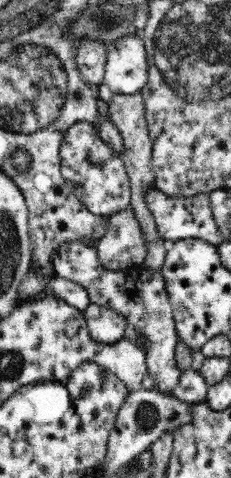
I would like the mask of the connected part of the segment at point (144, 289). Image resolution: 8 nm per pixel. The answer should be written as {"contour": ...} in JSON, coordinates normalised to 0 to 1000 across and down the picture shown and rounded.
{"contour":[[[281,506],[251,515],[229,529],[229,565],[242,582],[312,586],[359,596],[385,609],[398,634],[515,651],[554,667],[545,703],[563,711],[602,711],[623,703],[636,711],[636,762],[645,780],[671,789],[671,816],[740,818],[775,799],[784,772],[766,768],[758,749],[758,718],[766,690],[758,684],[749,642],[732,632],[697,565],[680,571],[628,567],[606,556],[580,556],[524,567],[472,567],[429,554],[420,519],[368,515],[346,506]]]}

